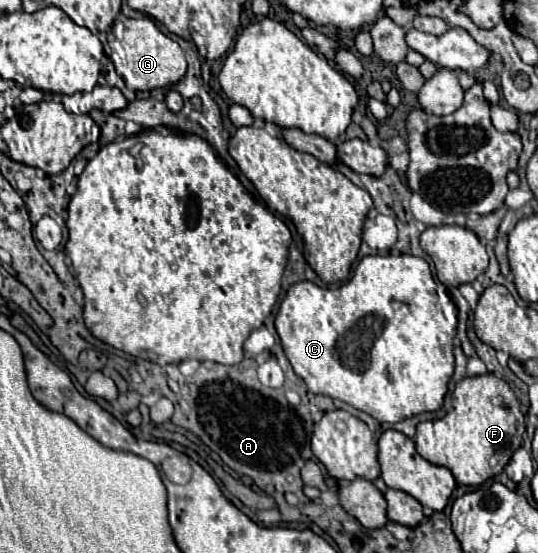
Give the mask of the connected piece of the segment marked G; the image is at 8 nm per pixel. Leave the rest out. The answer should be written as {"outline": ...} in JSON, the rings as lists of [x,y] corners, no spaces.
{"outline":[[[118,16],[108,32],[108,45],[111,49],[110,59],[116,72],[124,78],[128,90],[152,90],[174,86],[186,74],[186,58],[182,48],[162,34],[150,18],[126,18]]]}

